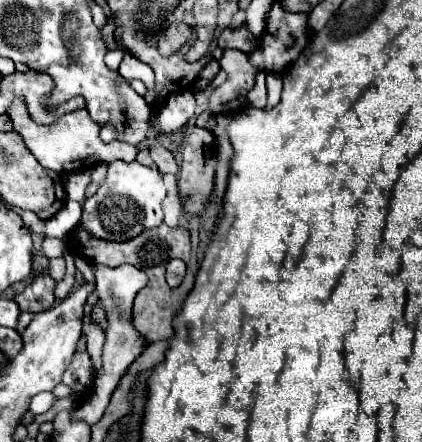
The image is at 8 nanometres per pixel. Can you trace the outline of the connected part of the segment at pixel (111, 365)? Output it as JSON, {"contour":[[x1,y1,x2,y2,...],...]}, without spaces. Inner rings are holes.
{"contour":[[90,264,94,270,96,279,96,290,98,297,102,300,102,304,106,304,106,342,104,342,104,350,102,350,102,374,94,380,94,388,92,388,92,396,80,406,80,410,74,412,72,418,76,420,84,420,88,424,96,424,100,422,100,418,104,416,104,410,110,402,112,392,116,390,120,378,126,374,128,366,148,348,148,342,144,342,144,338,140,336,140,332,136,328,132,328,132,306,136,292,140,291,148,283,148,277,143,270,134,267,131,264,123,264,121,267,110,268,106,266,98,266,98,264],[121,273,121,279,118,274]]}

